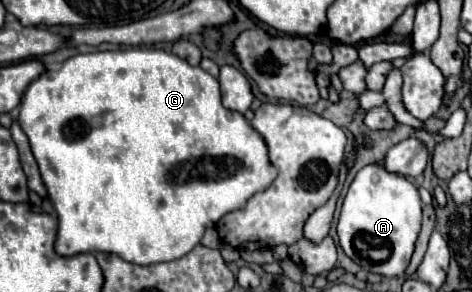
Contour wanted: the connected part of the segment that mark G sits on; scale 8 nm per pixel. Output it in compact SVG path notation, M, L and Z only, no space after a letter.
M127 48L117 52L91 52L77 54L63 62L59 70L47 70L35 78L21 100L21 110L17 122L29 138L33 156L37 160L43 184L49 192L49 198L55 206L59 218L59 232L55 242L55 252L59 256L75 256L83 252L111 252L121 256L127 262L149 266L159 262L171 262L183 258L191 252L203 238L207 226L217 224L219 218L227 212L239 210L245 202L259 190L265 190L275 180L275 168L269 164L267 146L263 138L251 128L243 114L223 108L219 82L199 66L183 62L183 58L155 48Z

